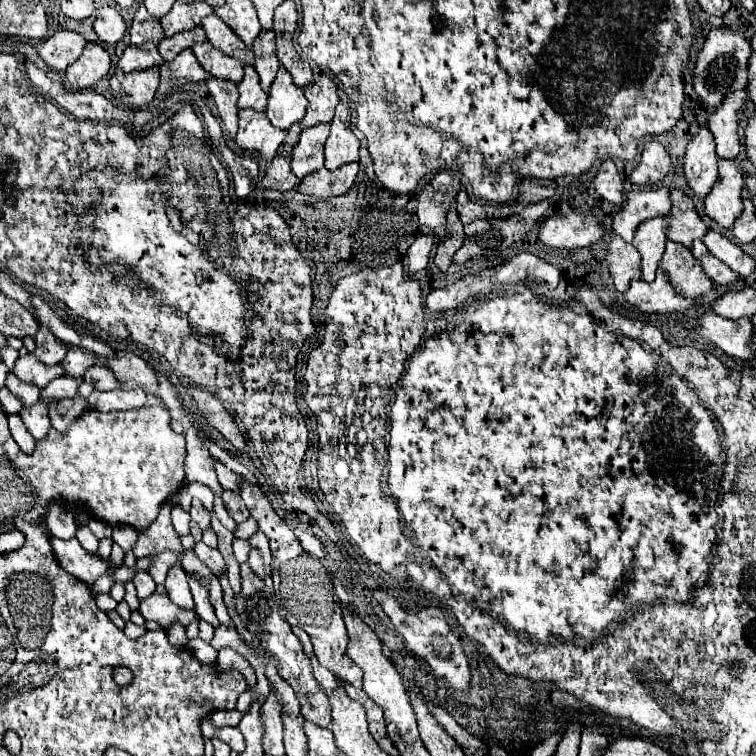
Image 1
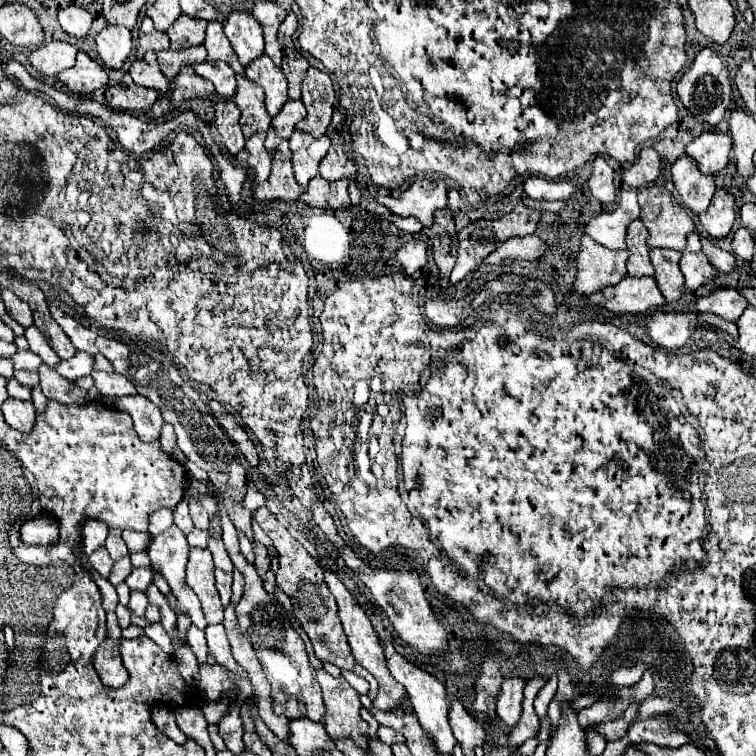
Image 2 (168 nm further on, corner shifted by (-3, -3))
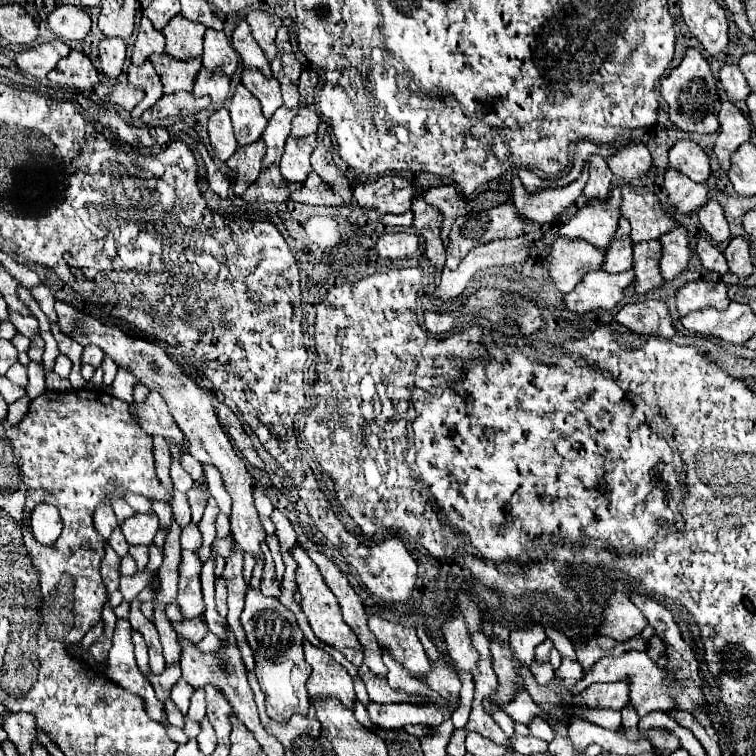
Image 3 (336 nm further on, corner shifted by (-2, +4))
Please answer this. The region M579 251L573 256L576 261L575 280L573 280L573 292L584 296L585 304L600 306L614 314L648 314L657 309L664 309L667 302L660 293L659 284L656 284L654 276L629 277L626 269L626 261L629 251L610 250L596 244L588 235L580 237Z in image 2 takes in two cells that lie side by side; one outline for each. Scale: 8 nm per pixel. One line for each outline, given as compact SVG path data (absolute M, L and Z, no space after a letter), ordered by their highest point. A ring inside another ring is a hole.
M588 235L580 237L579 244L579 251L573 255L576 261L573 292L590 296L628 276L626 261L629 251L626 248L610 250L596 244Z
M654 276L624 277L616 285L584 296L584 301L585 304L600 306L614 314L648 314L667 305Z

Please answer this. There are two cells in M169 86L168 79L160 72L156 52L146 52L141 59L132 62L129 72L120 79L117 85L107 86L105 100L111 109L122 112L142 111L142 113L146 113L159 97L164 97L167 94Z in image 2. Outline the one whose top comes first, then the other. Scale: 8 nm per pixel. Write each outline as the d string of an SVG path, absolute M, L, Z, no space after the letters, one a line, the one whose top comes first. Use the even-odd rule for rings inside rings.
M146 52L141 59L134 60L129 74L136 85L157 89L160 98L169 90L170 83L160 72L156 52Z
M129 72L120 79L117 85L107 86L105 90L107 105L111 109L122 112L142 111L146 113L159 98L157 89L136 85Z

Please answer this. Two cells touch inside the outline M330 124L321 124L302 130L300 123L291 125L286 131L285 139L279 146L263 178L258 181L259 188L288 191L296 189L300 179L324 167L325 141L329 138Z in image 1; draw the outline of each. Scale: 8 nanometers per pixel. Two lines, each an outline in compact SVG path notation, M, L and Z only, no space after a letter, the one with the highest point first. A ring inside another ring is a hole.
M300 123L291 125L286 131L285 139L279 146L263 178L258 181L259 188L288 191L296 189L300 179L291 170L292 150L302 134Z
M321 124L302 130L292 150L291 170L299 179L324 167L325 141L329 138L330 124Z

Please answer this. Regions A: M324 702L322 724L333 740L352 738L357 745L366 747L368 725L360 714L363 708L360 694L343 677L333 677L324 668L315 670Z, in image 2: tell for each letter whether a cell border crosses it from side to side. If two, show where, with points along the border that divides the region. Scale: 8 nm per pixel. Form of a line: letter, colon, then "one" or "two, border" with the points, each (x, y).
A: one

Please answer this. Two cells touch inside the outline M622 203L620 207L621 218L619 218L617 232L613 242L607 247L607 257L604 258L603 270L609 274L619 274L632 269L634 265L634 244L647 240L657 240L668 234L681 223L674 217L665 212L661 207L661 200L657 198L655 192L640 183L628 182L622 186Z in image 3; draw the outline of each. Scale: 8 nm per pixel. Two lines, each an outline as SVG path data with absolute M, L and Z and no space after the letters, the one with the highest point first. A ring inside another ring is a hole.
M628 182L622 186L621 216L631 224L631 241L634 244L657 240L681 223L665 212L655 192L640 183Z
M619 218L617 232L613 242L607 247L603 270L609 274L619 274L632 269L634 265L634 243L631 241L631 224L627 218Z

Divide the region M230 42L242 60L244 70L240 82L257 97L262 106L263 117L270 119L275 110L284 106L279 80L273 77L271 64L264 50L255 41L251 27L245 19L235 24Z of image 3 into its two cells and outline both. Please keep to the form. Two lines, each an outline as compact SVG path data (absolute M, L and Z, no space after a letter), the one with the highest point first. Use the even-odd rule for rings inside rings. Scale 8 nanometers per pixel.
M245 19L239 20L235 24L230 42L242 60L244 69L258 69L266 78L271 78L271 64L267 60L264 50L255 41L251 27L247 25Z
M244 69L240 77L243 86L259 99L263 117L270 119L275 110L284 106L279 80L273 75L266 78L258 69Z

